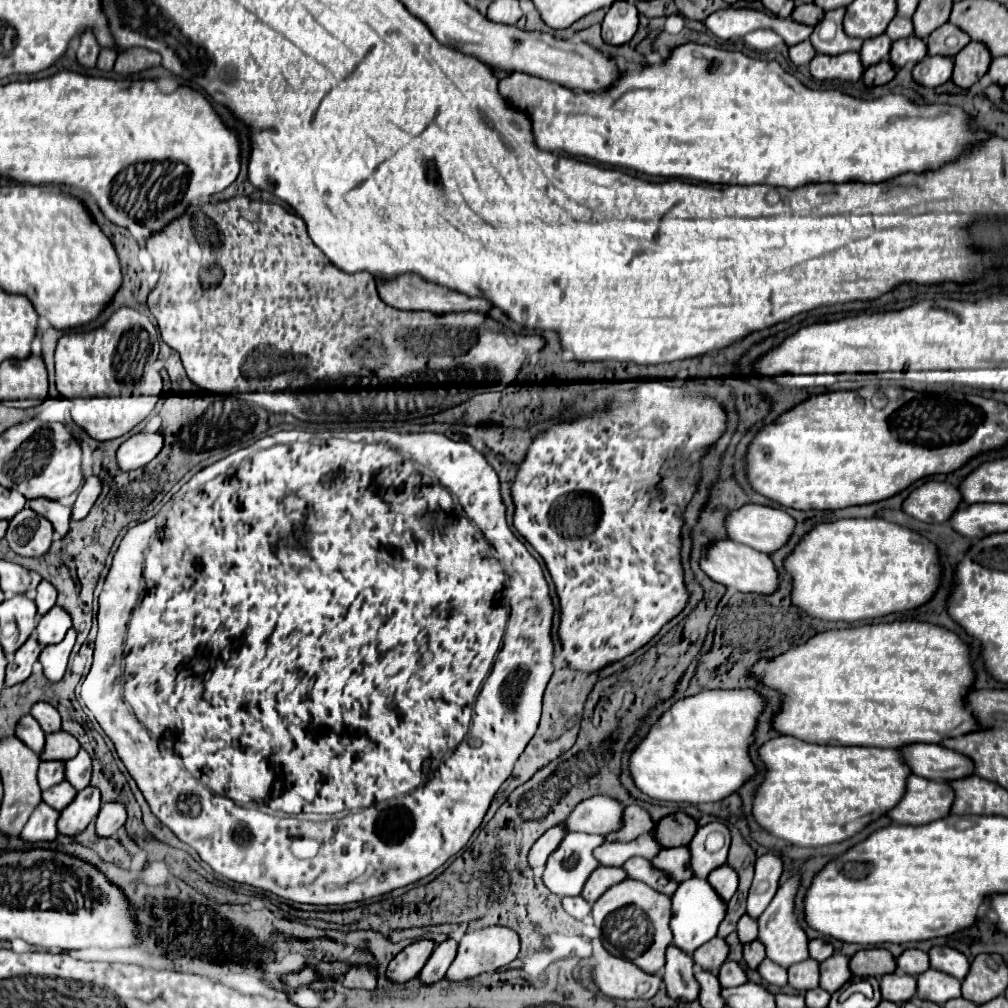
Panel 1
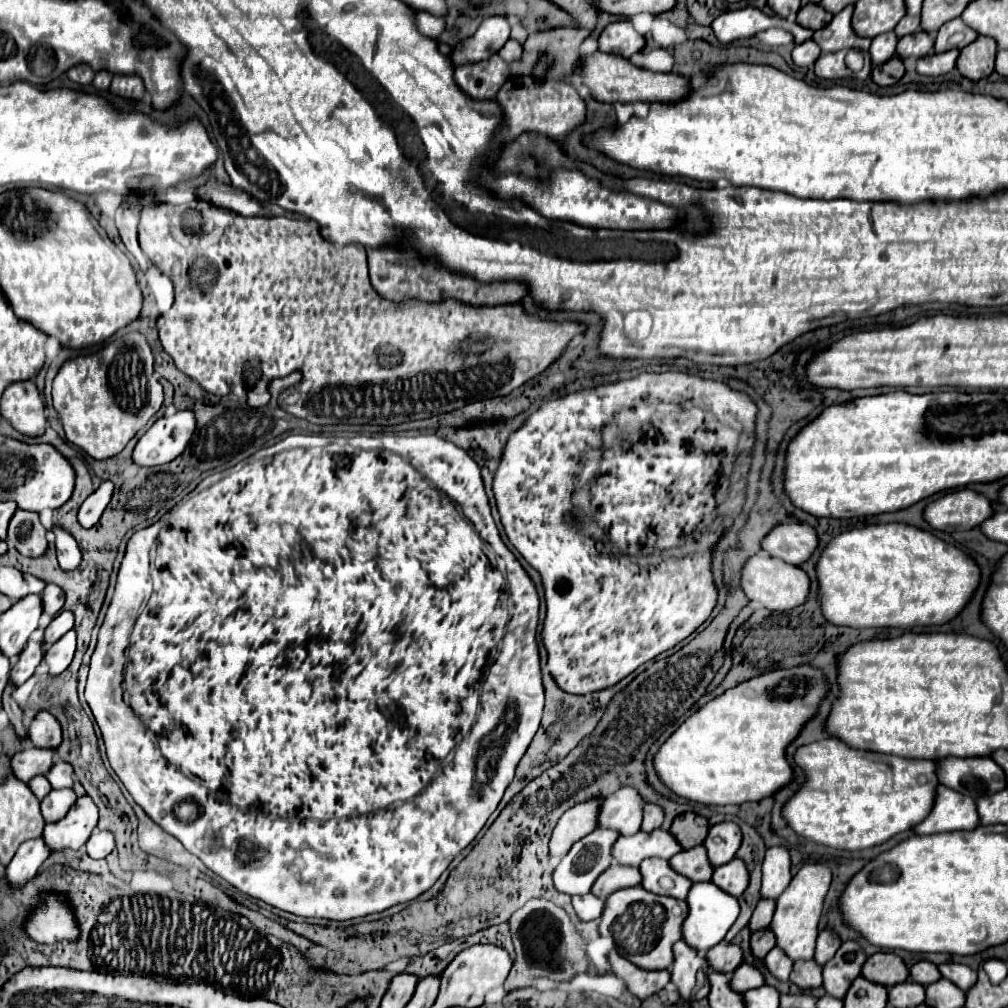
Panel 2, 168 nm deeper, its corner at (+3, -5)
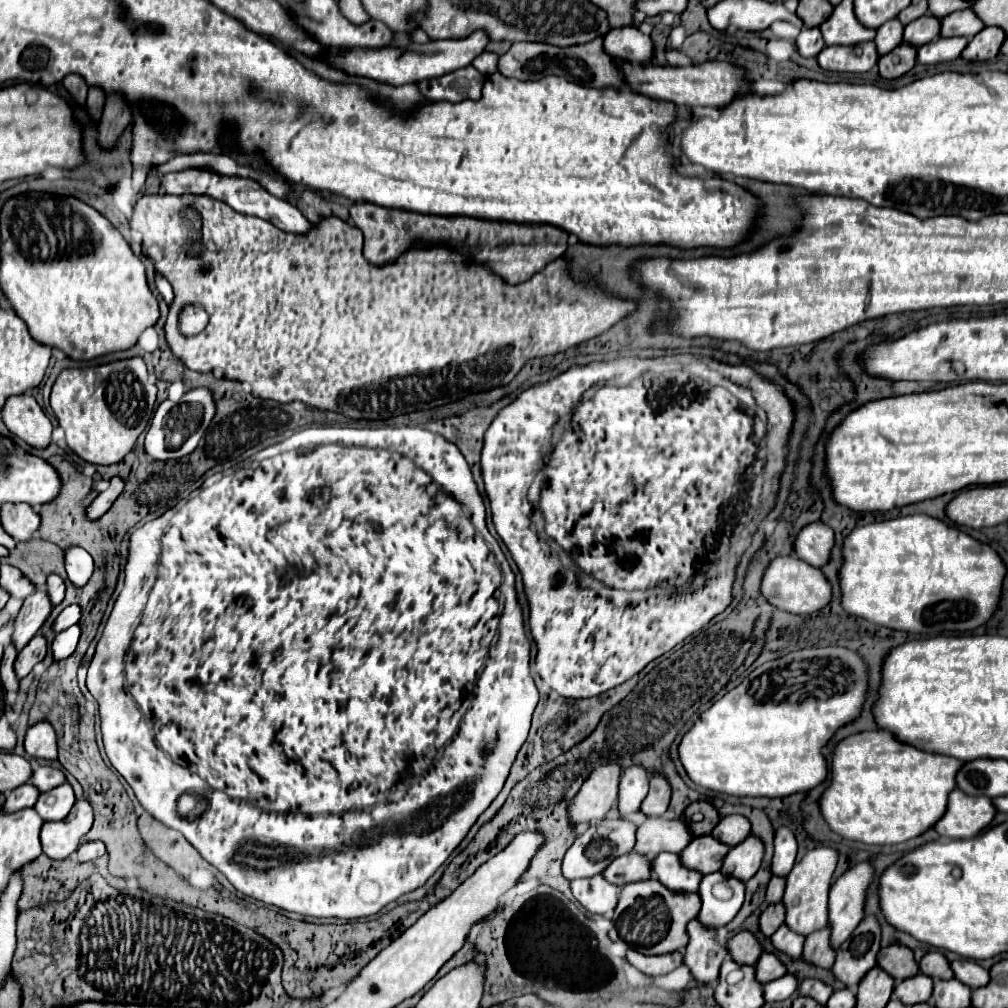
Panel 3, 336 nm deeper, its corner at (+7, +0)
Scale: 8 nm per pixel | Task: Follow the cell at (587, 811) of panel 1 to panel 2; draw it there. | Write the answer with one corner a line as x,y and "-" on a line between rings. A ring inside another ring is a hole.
623,787
605,797
599,813
599,827
617,829
621,835
633,835
641,829
641,817
643,797
635,789

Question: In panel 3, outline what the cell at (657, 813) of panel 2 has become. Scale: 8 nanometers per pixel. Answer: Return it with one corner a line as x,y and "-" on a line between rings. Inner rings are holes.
663,776
651,778
651,788
647,798
641,804
641,812
645,816
663,816
671,798
671,788

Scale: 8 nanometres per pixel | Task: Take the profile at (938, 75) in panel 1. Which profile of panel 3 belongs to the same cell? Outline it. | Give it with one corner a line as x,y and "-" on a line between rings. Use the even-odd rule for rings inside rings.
937,38
921,48
917,48
917,62
921,64
939,64
939,62
951,62
959,58
963,48
967,46
967,40
961,38

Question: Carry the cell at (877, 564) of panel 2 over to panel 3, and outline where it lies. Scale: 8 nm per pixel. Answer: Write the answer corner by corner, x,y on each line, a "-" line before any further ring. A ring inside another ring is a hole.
925,514
901,516
859,526
845,538
843,564
839,568
841,606
851,616
911,634
937,636
955,630
967,632
985,624
997,608
1003,576
1005,564
987,544

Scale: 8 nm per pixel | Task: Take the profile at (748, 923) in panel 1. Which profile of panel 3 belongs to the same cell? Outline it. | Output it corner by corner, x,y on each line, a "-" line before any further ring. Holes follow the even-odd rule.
773,876
771,882
769,882
769,886
767,886
765,904
777,904
777,902
781,902
783,890
785,890
785,878
777,878
777,876

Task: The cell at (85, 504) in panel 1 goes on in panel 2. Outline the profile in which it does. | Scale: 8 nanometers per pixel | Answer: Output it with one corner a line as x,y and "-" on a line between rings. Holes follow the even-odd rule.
105,481
93,495
89,495
89,499
85,499
85,503
81,505
79,509
79,523
83,527
93,527
101,515
103,515
103,509
109,505
111,501
111,495
113,495
113,483
111,481

